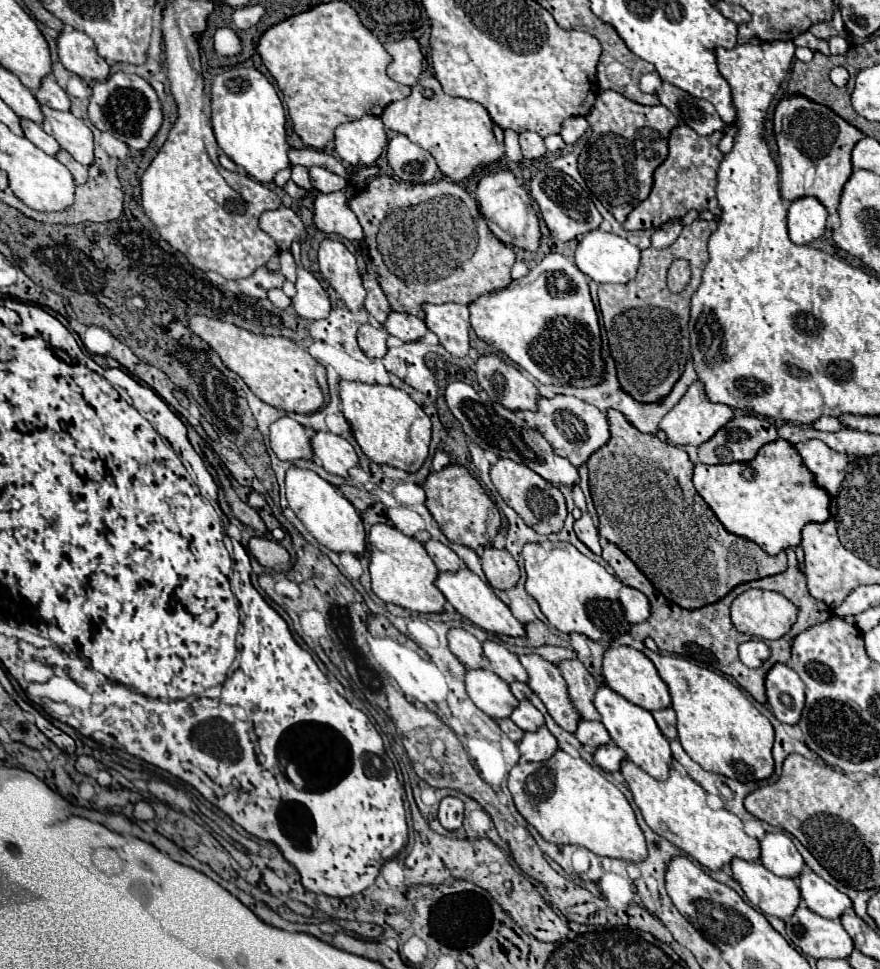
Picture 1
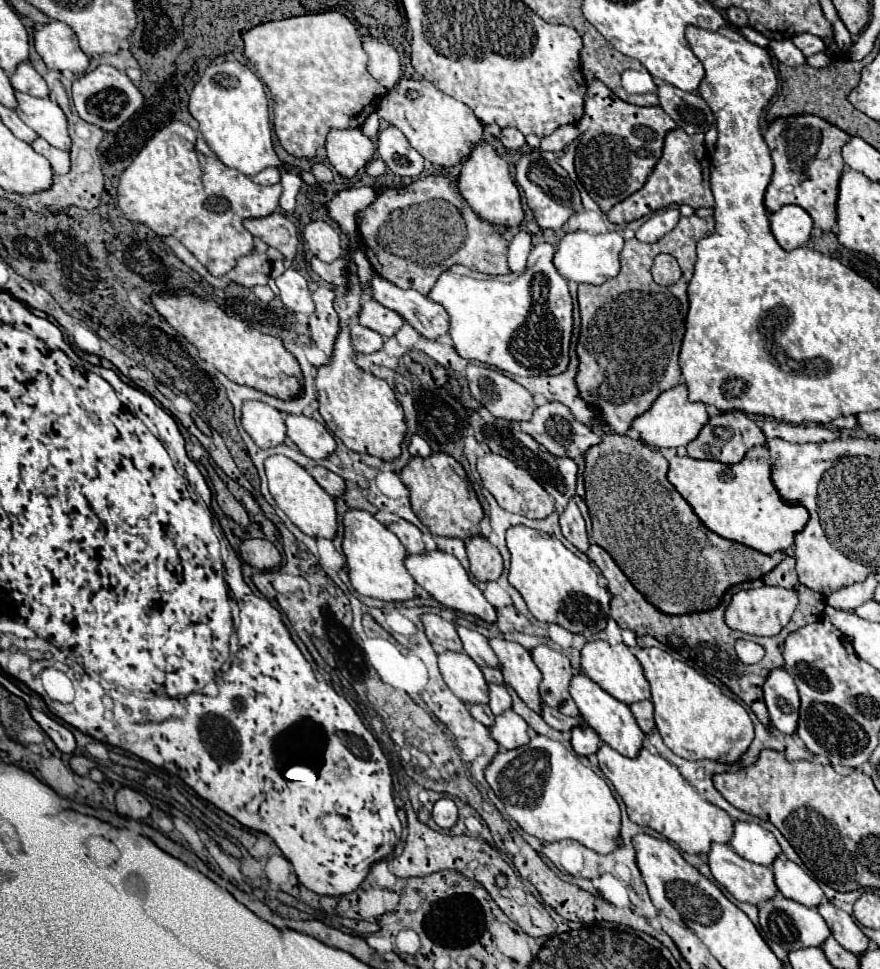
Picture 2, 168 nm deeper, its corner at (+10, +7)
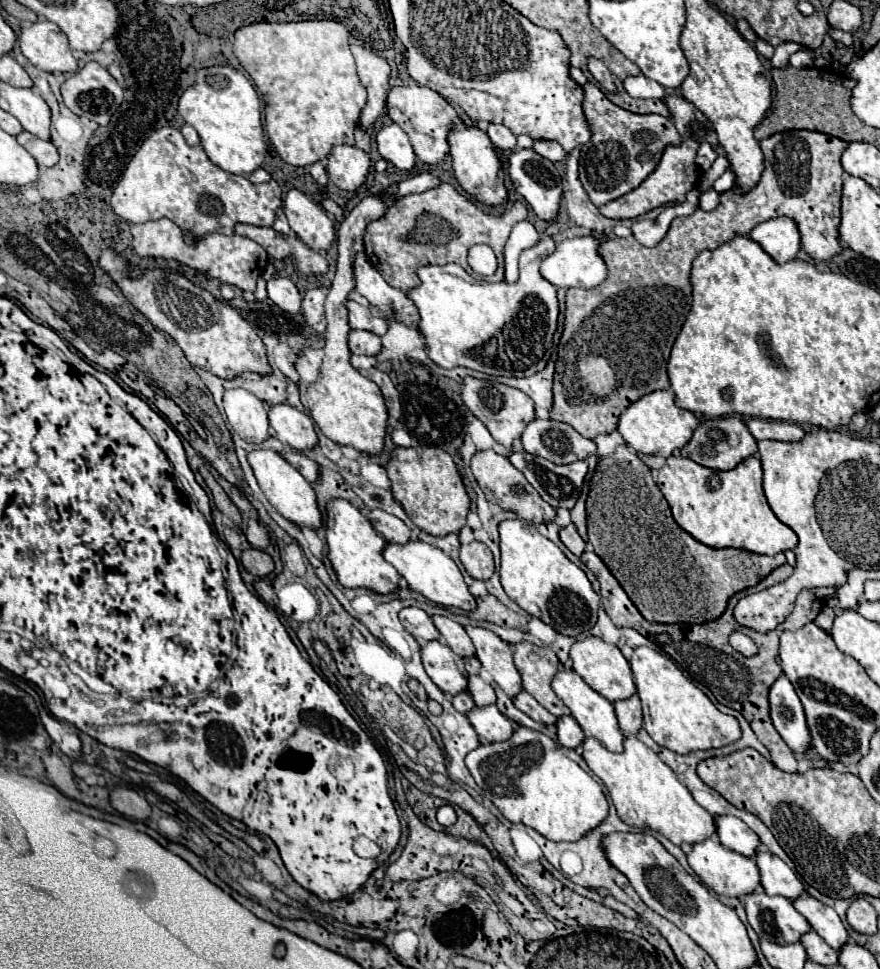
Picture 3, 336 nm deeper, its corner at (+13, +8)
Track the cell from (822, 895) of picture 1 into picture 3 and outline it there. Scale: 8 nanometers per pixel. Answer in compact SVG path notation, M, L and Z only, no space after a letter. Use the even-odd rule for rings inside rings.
M757 851L755 863L761 873L761 887L767 895L781 895L793 901L803 893L803 885L795 873L777 855L769 851Z

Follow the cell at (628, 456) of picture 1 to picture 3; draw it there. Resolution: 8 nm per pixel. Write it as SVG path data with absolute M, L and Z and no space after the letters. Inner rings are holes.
M621 445L613 455L601 457L595 475L591 477L587 497L587 529L589 543L593 545L595 553L619 581L639 613L651 623L693 625L715 621L723 615L727 601L735 593L757 585L773 569L785 563L783 553L767 557L743 549L713 549L695 541L673 521L667 501L651 477L651 469L627 445Z

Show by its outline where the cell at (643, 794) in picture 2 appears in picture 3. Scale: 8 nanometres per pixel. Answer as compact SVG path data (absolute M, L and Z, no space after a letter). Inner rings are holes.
M635 735L625 737L623 751L611 753L597 739L587 737L583 741L583 759L589 769L603 781L607 787L611 801L617 809L621 821L637 829L653 829L667 837L671 843L701 843L715 833L715 819L701 805L695 803L685 785L679 783L677 775L653 753L645 747Z

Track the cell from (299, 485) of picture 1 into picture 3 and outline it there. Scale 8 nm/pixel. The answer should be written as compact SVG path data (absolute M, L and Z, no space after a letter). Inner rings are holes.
M255 449L247 455L247 463L251 465L255 479L261 487L261 491L265 493L267 501L291 523L299 525L299 527L311 527L317 529L321 527L321 513L317 509L317 499L315 499L315 491L313 485L295 469L291 467L277 451L271 449Z

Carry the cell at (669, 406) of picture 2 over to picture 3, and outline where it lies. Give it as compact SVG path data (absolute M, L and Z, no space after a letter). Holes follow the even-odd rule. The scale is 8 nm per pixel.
M653 391L649 395L643 395L621 413L617 423L619 435L631 449L645 455L663 455L663 457L669 457L675 449L681 449L691 439L695 427L697 427L695 415L687 409L675 407L671 391Z

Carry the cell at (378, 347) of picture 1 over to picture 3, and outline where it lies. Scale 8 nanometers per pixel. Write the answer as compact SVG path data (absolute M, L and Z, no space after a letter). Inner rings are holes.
M351 331L349 349L355 355L377 355L381 351L381 337L369 331Z

